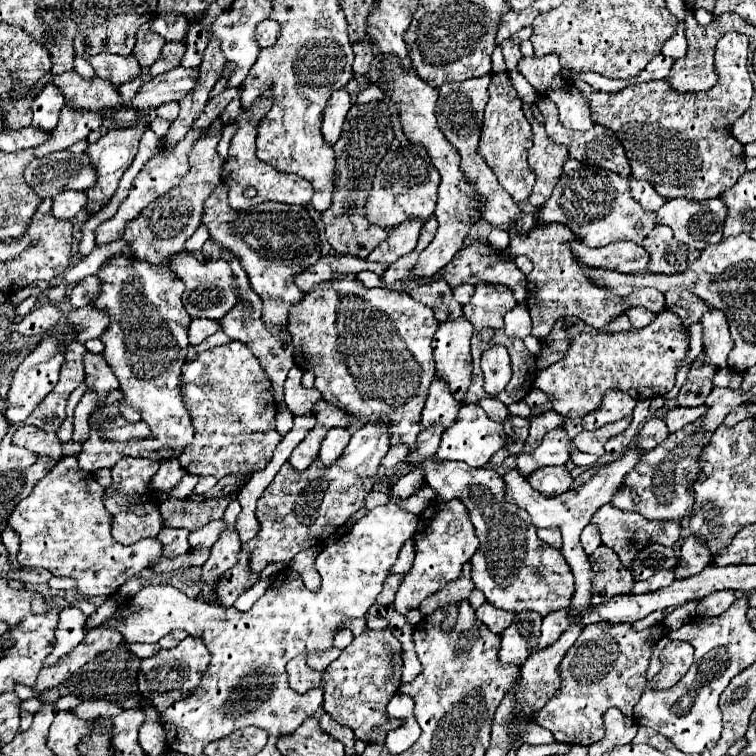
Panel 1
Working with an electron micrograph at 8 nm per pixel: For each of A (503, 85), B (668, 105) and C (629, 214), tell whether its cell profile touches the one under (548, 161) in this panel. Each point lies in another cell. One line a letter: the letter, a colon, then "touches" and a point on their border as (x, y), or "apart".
A: touches (529, 149)
B: apart
C: touches (556, 182)

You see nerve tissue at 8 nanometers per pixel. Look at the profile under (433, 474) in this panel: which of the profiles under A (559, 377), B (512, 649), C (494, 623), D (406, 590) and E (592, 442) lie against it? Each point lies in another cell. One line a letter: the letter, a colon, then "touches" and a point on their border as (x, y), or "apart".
A: apart
B: touches (531, 610)
C: touches (499, 607)
D: touches (470, 520)
E: apart

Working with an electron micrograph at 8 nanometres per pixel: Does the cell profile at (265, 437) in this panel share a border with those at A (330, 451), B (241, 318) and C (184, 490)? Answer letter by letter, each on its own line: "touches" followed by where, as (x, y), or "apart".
A: apart
B: touches (261, 366)
C: touches (192, 473)

